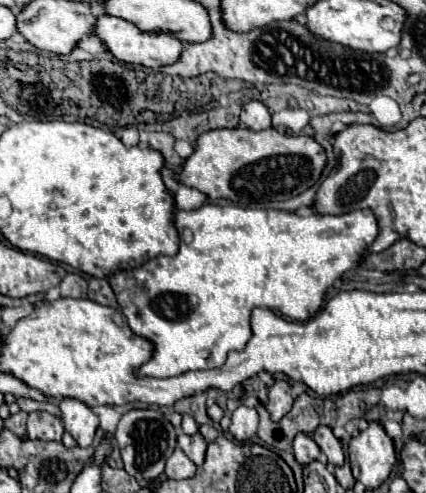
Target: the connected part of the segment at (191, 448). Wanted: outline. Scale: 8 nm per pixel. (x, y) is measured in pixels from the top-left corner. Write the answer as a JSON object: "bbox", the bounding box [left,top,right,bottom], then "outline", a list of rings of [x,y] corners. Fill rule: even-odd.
{"bbox":[177,433,207,465],"outline":[[[201,433],[197,435],[179,435],[177,439],[179,447],[185,451],[185,455],[195,463],[195,465],[201,465],[203,459],[205,459],[205,451],[207,451],[207,441]]]}

